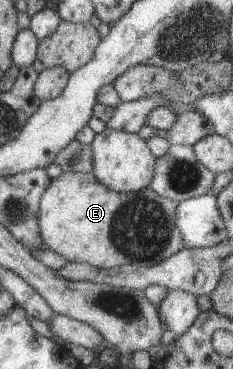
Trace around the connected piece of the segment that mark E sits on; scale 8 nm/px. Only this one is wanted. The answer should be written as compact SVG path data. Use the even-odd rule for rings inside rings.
M61 173L41 198L40 234L49 249L66 258L69 263L83 263L100 269L123 265L151 268L185 249L185 242L175 224L177 202L165 198L151 187L137 192L117 192L103 186L93 173Z

